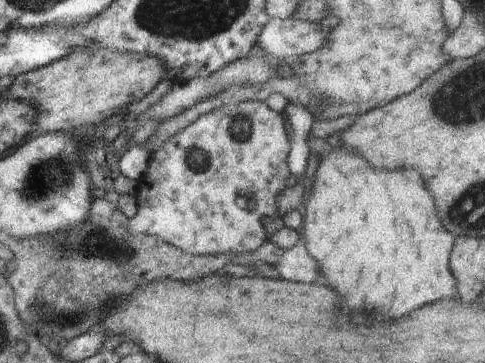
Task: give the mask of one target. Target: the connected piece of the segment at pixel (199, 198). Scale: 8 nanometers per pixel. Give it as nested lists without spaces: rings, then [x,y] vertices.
[[[242,101],[238,104],[229,104],[214,108],[212,112],[200,116],[196,122],[192,122],[188,128],[180,130],[174,138],[168,139],[157,151],[154,151],[149,157],[148,168],[141,178],[138,180],[136,187],[137,197],[137,214],[129,219],[129,225],[126,230],[130,230],[132,234],[150,234],[156,236],[167,243],[180,248],[186,254],[244,254],[244,252],[254,252],[266,237],[266,226],[264,220],[268,218],[278,217],[278,194],[286,188],[286,180],[291,172],[288,166],[288,153],[290,152],[290,140],[284,126],[284,118],[281,113],[272,110],[265,102],[262,101]]]

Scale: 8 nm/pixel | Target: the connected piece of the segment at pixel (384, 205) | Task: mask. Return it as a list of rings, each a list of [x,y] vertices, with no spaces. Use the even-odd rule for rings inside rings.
[[[337,147],[320,159],[314,182],[308,186],[310,195],[302,223],[306,250],[318,262],[322,276],[330,282],[330,288],[338,290],[342,296],[342,310],[372,312],[378,308],[386,318],[396,320],[424,304],[458,299],[456,281],[449,267],[454,236],[446,232],[436,218],[432,196],[426,192],[418,172],[374,170],[366,164],[366,160],[360,156],[356,158],[350,152],[354,150]]]

